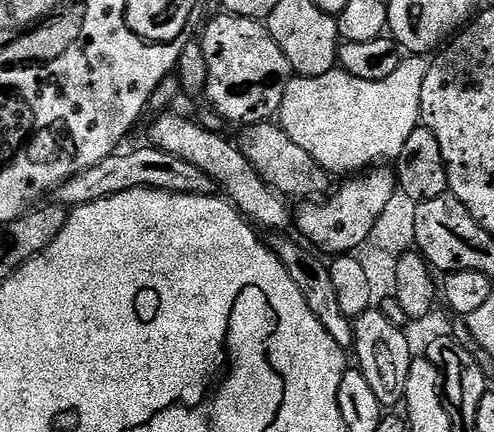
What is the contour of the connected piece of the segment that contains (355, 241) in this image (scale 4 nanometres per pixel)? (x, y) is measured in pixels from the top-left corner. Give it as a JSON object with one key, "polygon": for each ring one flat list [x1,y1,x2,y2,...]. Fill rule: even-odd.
{"polygon":[[373,166,345,180,348,181,336,193,333,191,327,198,315,202,301,203,297,207,300,209,294,212,294,228,309,240,304,239,313,249,329,252,332,258,355,253,363,246,382,210,398,191,395,171,388,166]]}

